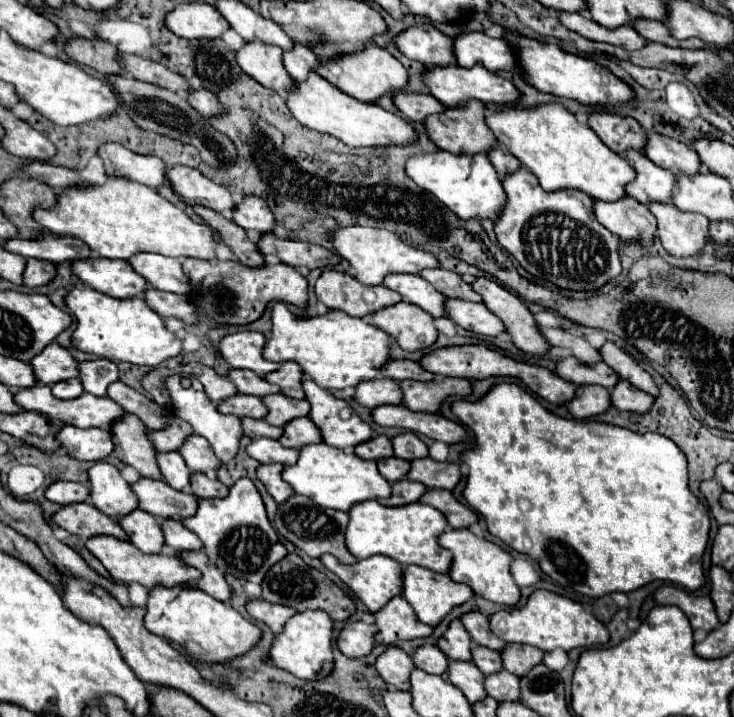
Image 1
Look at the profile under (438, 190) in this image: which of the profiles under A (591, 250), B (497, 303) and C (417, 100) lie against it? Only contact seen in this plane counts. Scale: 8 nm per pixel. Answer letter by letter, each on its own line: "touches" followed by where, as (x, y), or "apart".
A: touches (505, 199)
B: apart
C: apart

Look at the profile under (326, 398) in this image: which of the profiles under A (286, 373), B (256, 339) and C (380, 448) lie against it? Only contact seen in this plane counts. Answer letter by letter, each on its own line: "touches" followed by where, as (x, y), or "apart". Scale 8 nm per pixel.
A: touches (303, 389)
B: apart
C: touches (362, 442)

